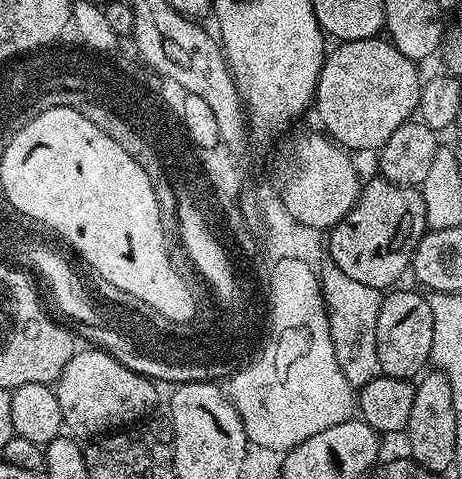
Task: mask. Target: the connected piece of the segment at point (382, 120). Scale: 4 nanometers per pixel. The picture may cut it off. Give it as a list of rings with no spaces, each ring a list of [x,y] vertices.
[[[380,36],[342,42],[335,48],[337,50],[333,54],[331,51],[325,57],[324,66],[320,69],[314,99],[314,110],[316,106],[316,114],[324,125],[323,133],[337,146],[348,152],[353,152],[352,150],[379,151],[380,147],[386,144],[386,140],[394,136],[396,129],[417,113],[422,85],[422,77],[420,78],[419,72],[416,71],[419,70],[417,63],[402,56],[402,52],[398,52],[398,48],[391,41]]]

